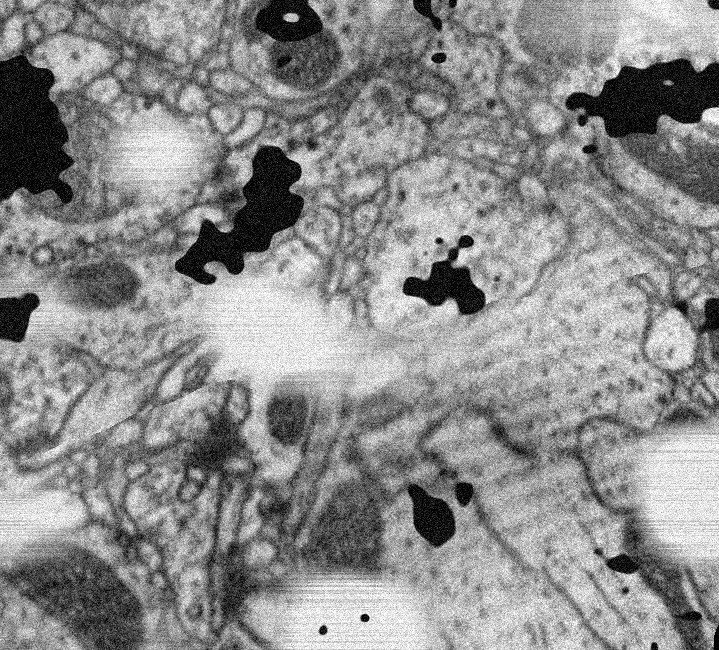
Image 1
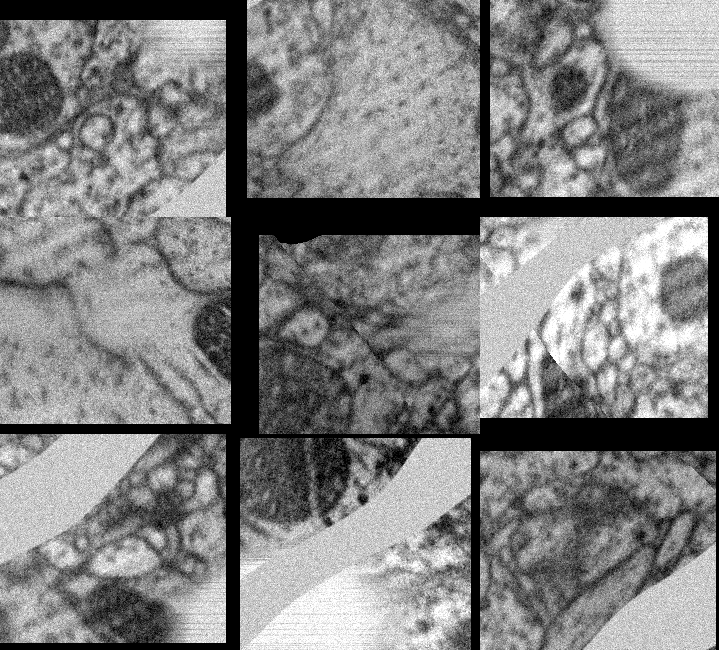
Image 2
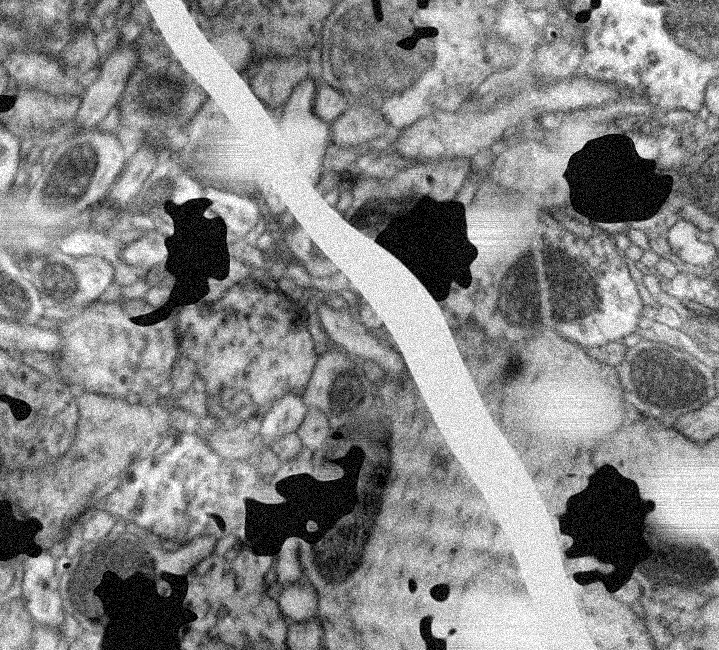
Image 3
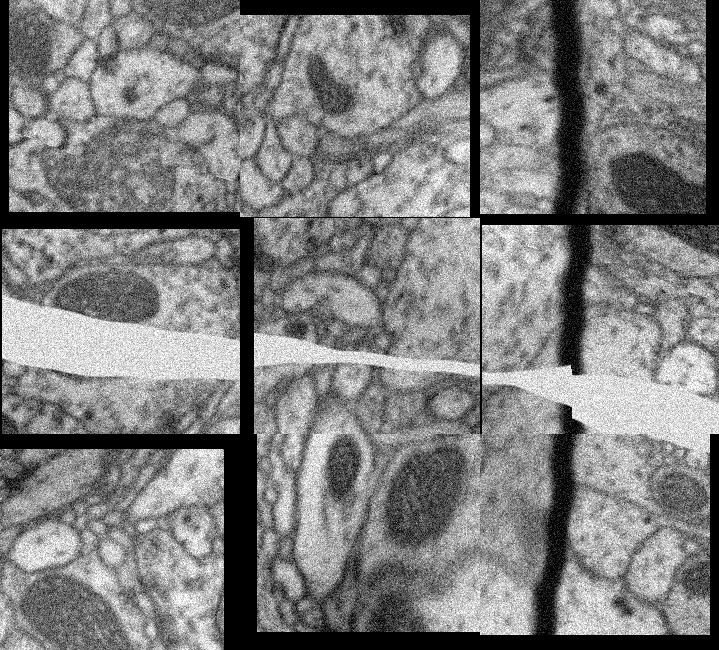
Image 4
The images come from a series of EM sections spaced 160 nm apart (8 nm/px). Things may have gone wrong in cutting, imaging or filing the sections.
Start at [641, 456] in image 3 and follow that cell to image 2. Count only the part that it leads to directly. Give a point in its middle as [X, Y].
[205, 255]

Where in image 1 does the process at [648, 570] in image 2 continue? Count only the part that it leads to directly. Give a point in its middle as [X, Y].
[107, 411]

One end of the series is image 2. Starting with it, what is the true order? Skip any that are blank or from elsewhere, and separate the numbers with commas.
2, 1, 4, 3

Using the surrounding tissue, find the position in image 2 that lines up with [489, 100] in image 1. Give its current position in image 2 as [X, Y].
[203, 116]

